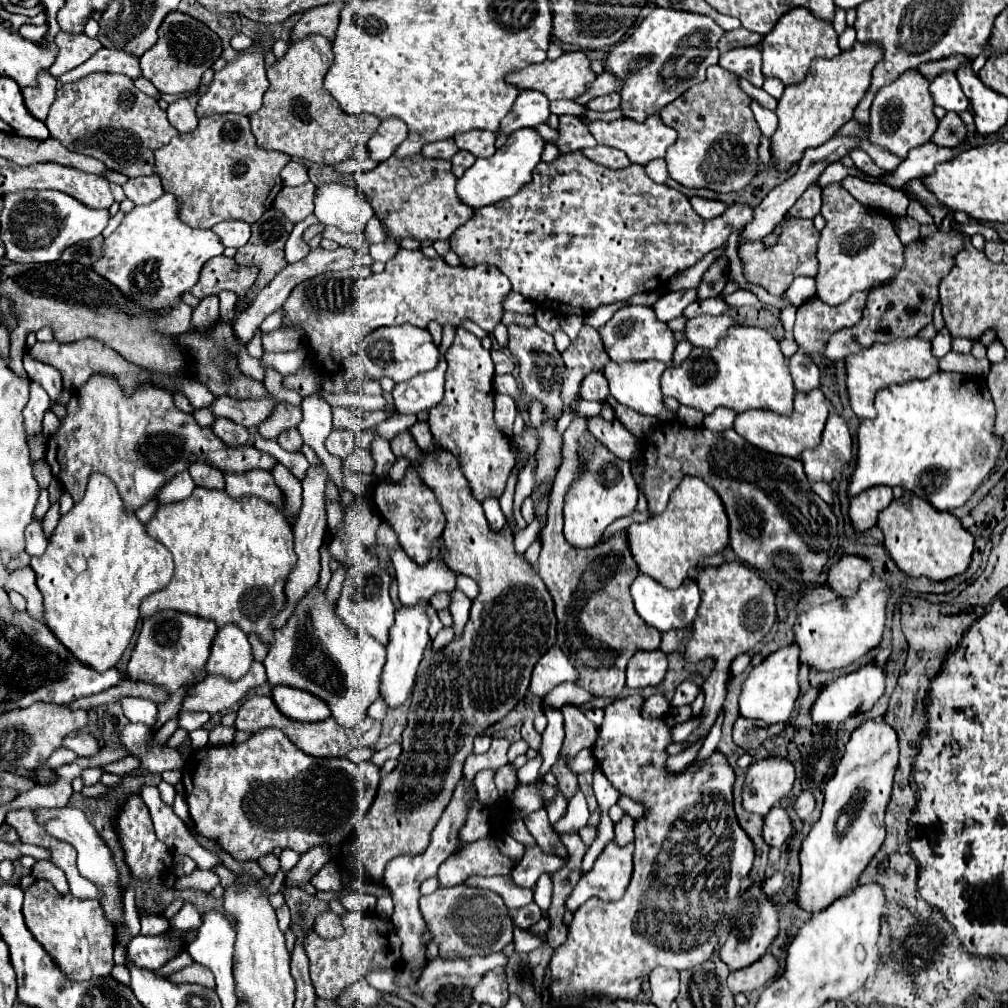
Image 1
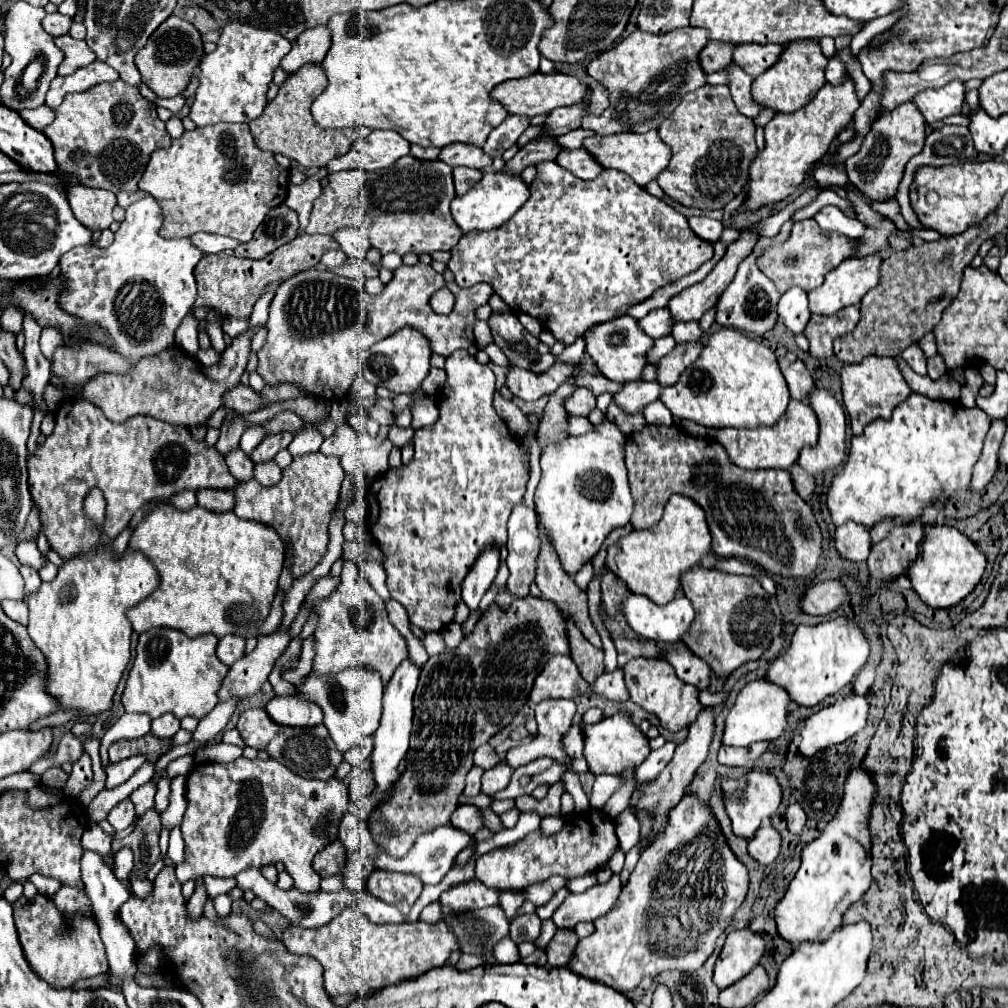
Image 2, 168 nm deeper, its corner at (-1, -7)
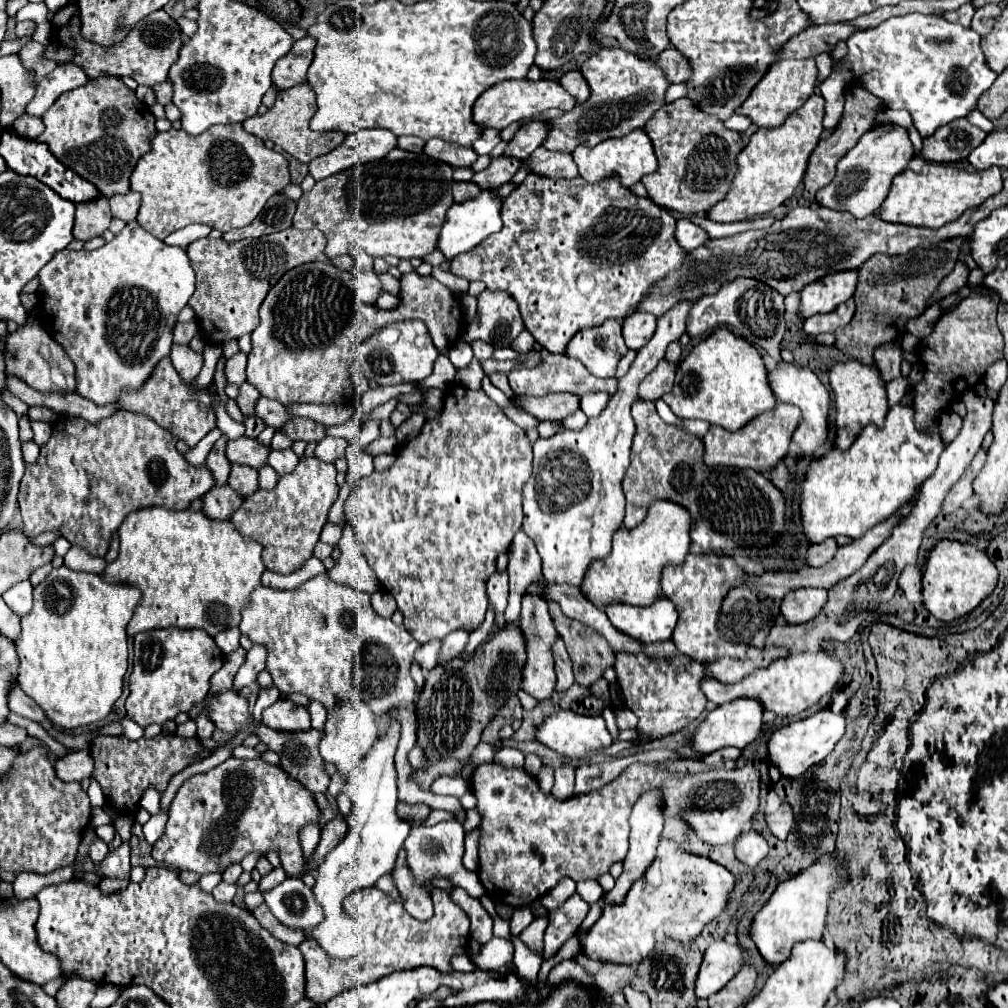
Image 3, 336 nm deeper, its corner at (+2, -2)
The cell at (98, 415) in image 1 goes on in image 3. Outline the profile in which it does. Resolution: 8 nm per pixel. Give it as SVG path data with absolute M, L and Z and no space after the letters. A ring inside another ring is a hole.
M120 409L98 423L90 423L84 417L60 415L52 437L46 445L40 447L36 463L26 465L26 473L20 481L18 503L24 519L24 533L28 537L36 537L46 531L58 531L64 539L70 541L70 545L82 547L84 539L84 549L92 557L104 557L112 531L120 527L130 511L154 505L176 511L190 507L192 499L202 497L202 493L214 487L214 475L206 465L190 465L176 449L176 441L176 435L162 429L150 417L126 409Z

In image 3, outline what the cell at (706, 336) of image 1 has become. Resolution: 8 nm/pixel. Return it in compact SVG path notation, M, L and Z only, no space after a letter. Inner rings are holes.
M662 359L652 373L640 383L640 397L646 401L658 401L664 393L672 389L674 375L676 375L678 363L676 361L666 361Z

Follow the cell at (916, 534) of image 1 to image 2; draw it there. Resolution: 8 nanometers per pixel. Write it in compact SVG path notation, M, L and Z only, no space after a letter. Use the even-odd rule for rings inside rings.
M931 526L925 530L925 538L921 542L921 558L913 562L907 576L913 584L913 590L927 606L947 610L951 606L957 606L967 594L975 590L983 578L985 566L987 558L959 530L951 526Z

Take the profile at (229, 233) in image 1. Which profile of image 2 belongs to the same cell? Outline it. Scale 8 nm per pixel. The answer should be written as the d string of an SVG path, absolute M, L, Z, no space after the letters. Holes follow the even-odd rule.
M197 232L191 236L193 246L197 246L201 252L225 252L225 250L235 250L239 244L237 240L221 234L209 234L209 232Z

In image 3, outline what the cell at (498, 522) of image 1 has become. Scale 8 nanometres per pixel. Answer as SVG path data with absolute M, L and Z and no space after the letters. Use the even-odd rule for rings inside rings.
M452 631L444 639L444 645L442 645L442 651L440 651L440 659L450 659L450 657L460 655L464 651L466 643L468 643L468 637L470 637L468 631Z

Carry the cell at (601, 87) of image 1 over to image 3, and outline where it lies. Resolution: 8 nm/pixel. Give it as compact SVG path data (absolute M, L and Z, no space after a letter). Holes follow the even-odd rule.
M544 119L542 121L530 121L530 123L522 125L520 131L514 135L514 139L510 141L510 145L508 145L508 149L504 153L510 155L510 157L518 157L518 159L524 161L526 157L532 155L532 151L536 147L542 145L542 141L548 137L550 129L552 127Z

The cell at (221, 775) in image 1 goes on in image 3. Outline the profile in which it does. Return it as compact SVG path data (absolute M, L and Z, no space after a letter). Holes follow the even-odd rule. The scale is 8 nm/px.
M230 757L210 771L190 777L178 789L166 831L156 841L152 857L174 869L206 875L224 873L226 867L240 863L248 853L276 851L286 865L286 875L300 877L306 865L300 829L310 823L320 825L320 817L322 811L312 791L278 765Z

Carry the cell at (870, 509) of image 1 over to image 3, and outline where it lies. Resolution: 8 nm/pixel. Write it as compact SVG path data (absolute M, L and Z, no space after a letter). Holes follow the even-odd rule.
M828 537L826 541L822 543L816 543L808 549L808 565L810 567L822 567L826 565L828 561L832 561L832 557L836 555L838 551L838 543L834 537Z

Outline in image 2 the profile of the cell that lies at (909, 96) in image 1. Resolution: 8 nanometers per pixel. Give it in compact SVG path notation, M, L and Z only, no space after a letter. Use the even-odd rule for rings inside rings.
M905 102L903 106L897 106L893 112L881 114L873 122L869 138L865 138L865 146L861 146L861 150L853 154L849 162L845 162L849 184L855 186L873 202L891 200L903 178L905 164L911 160L911 156L923 150L923 142L925 142L925 120L921 112L913 106L913 102Z

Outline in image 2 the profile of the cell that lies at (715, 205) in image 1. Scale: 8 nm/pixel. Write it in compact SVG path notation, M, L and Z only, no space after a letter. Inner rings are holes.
M691 216L689 218L689 226L693 228L693 232L705 240L705 242L717 242L721 238L721 232L723 232L723 226L719 220L713 220L713 218L707 218L707 216Z

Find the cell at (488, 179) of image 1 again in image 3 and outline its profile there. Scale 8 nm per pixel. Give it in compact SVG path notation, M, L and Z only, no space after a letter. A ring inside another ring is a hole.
M482 189L474 199L464 201L464 203L454 203L446 213L446 221L442 225L442 233L440 233L440 241L438 241L438 249L442 249L442 253L448 259L452 259L464 251L470 251L480 241L484 241L488 235L502 229L502 217L500 217L502 201L504 201L504 197L496 195L496 189Z

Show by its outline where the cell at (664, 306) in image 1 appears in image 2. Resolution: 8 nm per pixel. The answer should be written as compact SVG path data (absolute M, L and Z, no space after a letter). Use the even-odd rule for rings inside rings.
M667 308L653 310L645 318L639 320L641 330L645 330L645 334L649 334L649 338L653 338L653 340L667 336L671 332L671 324L673 324L673 320L671 320L671 314Z

